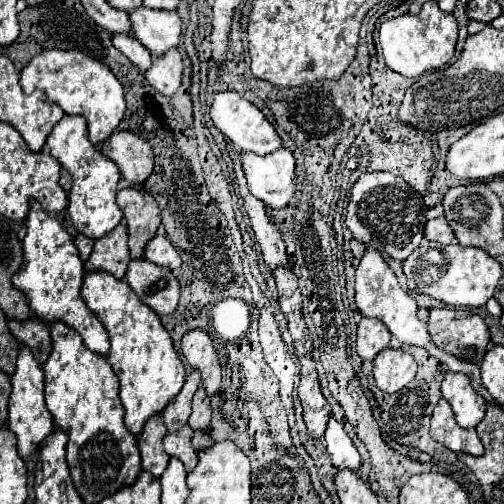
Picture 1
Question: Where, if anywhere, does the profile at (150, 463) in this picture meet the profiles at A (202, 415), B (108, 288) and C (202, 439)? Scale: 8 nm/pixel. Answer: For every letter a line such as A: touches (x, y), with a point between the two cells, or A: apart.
A: apart
B: touches (146, 422)
C: apart

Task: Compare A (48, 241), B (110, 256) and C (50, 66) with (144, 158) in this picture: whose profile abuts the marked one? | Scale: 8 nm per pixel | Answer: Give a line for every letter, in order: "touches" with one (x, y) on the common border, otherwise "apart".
A: apart
B: apart
C: touches (108, 138)

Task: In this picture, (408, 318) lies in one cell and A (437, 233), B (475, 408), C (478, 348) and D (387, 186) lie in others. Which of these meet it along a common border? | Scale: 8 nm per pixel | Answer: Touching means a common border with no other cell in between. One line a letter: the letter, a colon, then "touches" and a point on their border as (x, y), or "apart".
A: apart
B: touches (471, 384)
C: touches (445, 350)
D: touches (375, 250)

